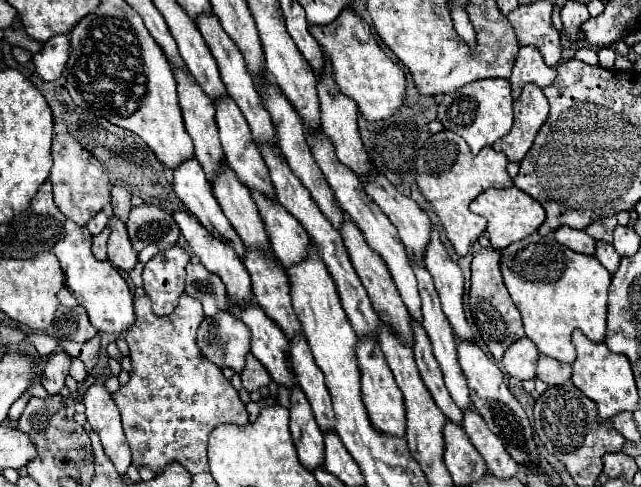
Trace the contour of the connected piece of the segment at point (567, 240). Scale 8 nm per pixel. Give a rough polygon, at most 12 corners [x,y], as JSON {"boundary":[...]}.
{"boundary":[[560,226],[554,238],[574,252],[594,254],[594,238]]}

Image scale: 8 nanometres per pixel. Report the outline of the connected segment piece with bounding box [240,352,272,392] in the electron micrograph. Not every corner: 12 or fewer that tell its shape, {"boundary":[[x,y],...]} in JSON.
{"boundary":[[252,352],[240,372],[242,386],[254,392],[272,380]]}

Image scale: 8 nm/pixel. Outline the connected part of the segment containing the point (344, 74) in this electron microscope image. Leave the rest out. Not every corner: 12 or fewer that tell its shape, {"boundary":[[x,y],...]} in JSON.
{"boundary":[[366,20],[310,24],[368,122],[406,102],[402,68]]}

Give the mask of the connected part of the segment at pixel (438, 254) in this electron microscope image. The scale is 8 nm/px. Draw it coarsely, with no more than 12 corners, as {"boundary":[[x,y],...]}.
{"boundary":[[430,228],[424,264],[454,334],[472,340],[464,318],[464,276]]}

